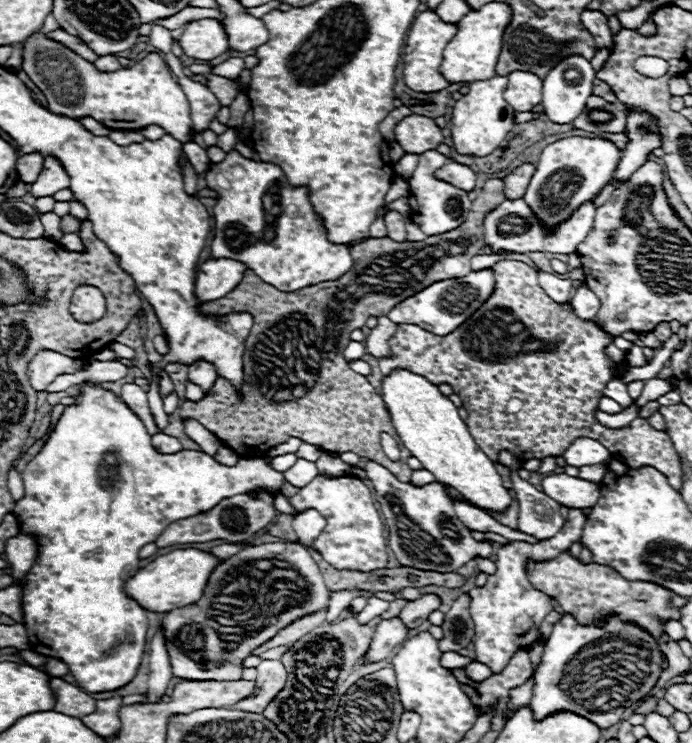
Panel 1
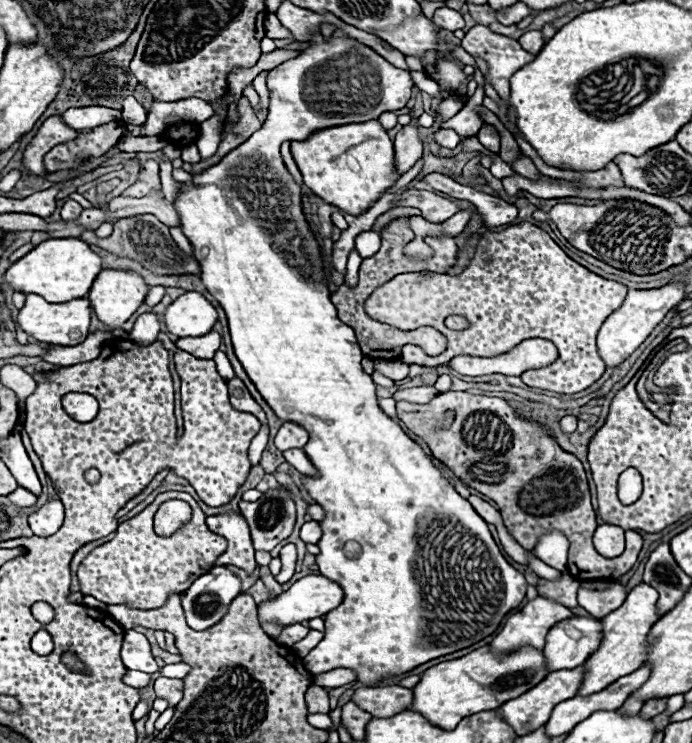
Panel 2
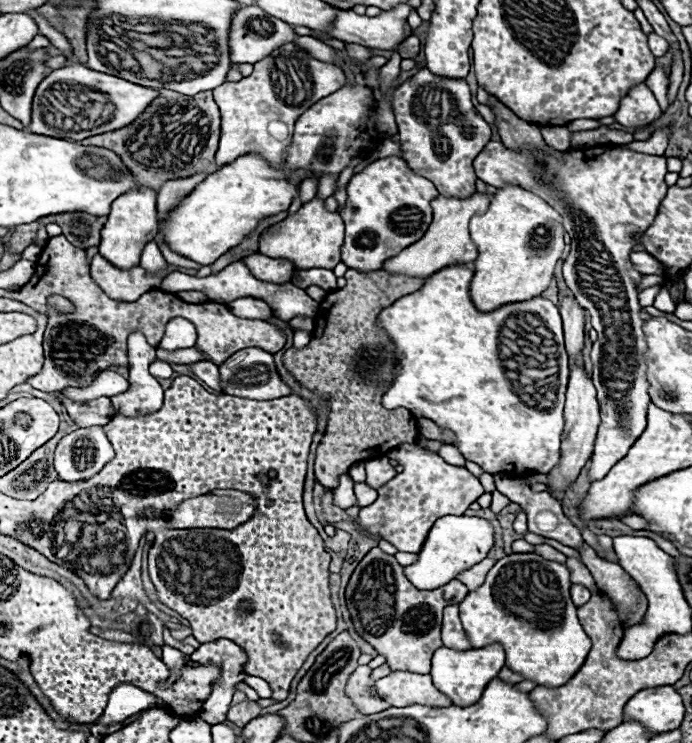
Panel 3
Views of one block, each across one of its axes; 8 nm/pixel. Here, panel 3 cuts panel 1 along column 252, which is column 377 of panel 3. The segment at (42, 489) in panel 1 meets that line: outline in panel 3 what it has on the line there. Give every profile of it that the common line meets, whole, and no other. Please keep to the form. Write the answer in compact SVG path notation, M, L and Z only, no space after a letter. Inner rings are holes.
M382 456L382 458L374 458L366 462L366 474L368 474L366 484L372 488L378 488L378 486L384 486L390 478L394 478L396 470L394 466L388 464L388 458Z

